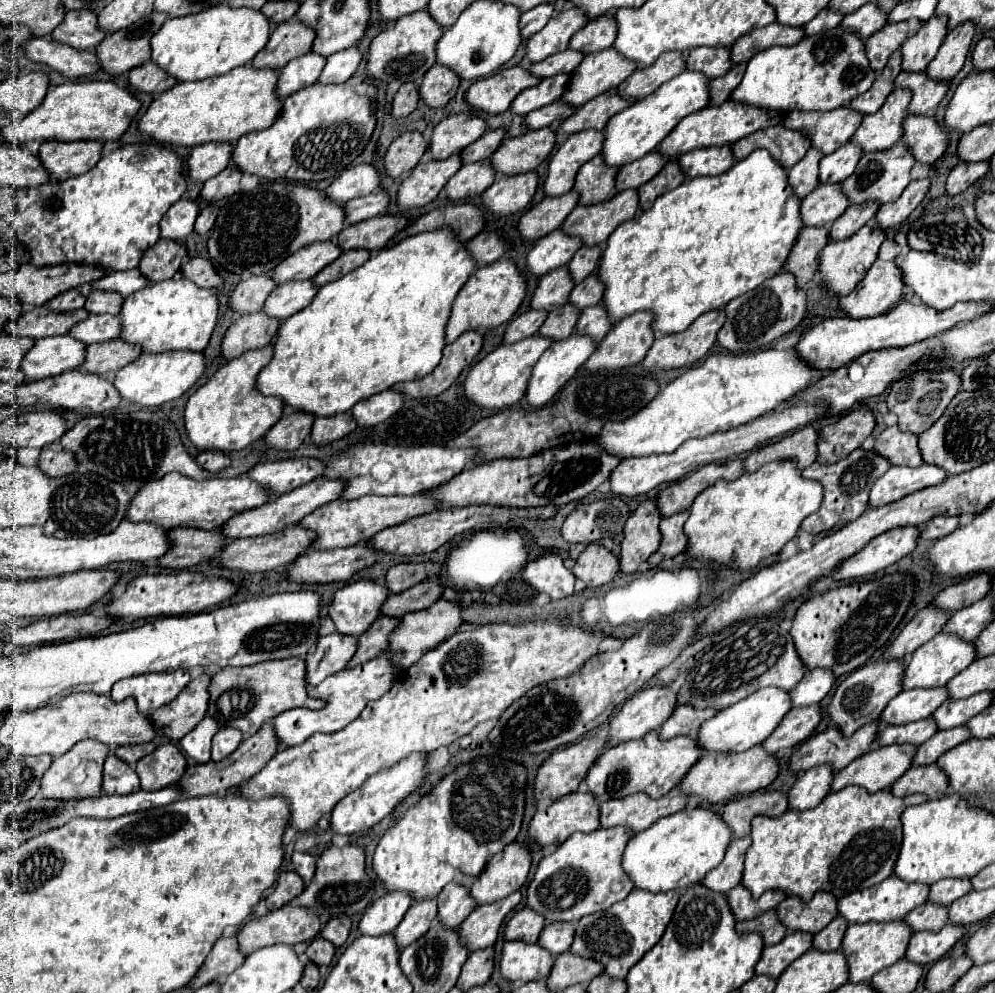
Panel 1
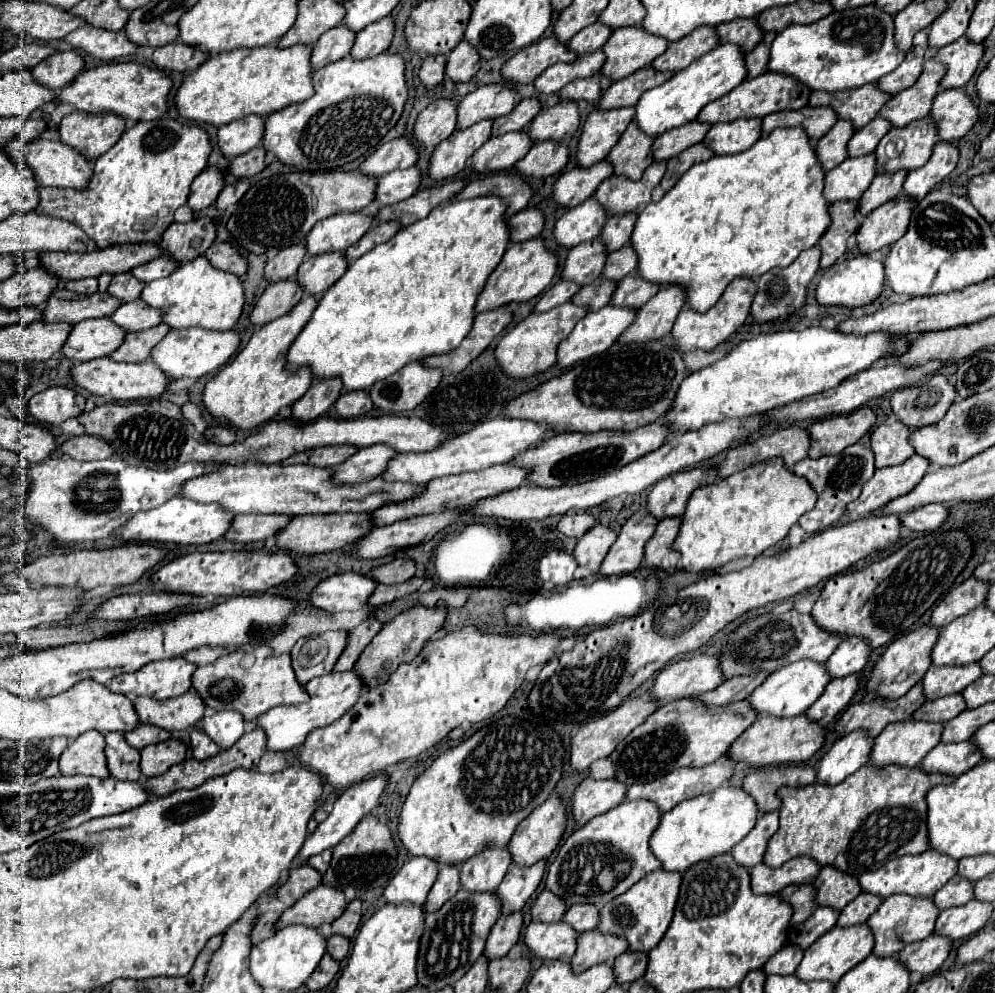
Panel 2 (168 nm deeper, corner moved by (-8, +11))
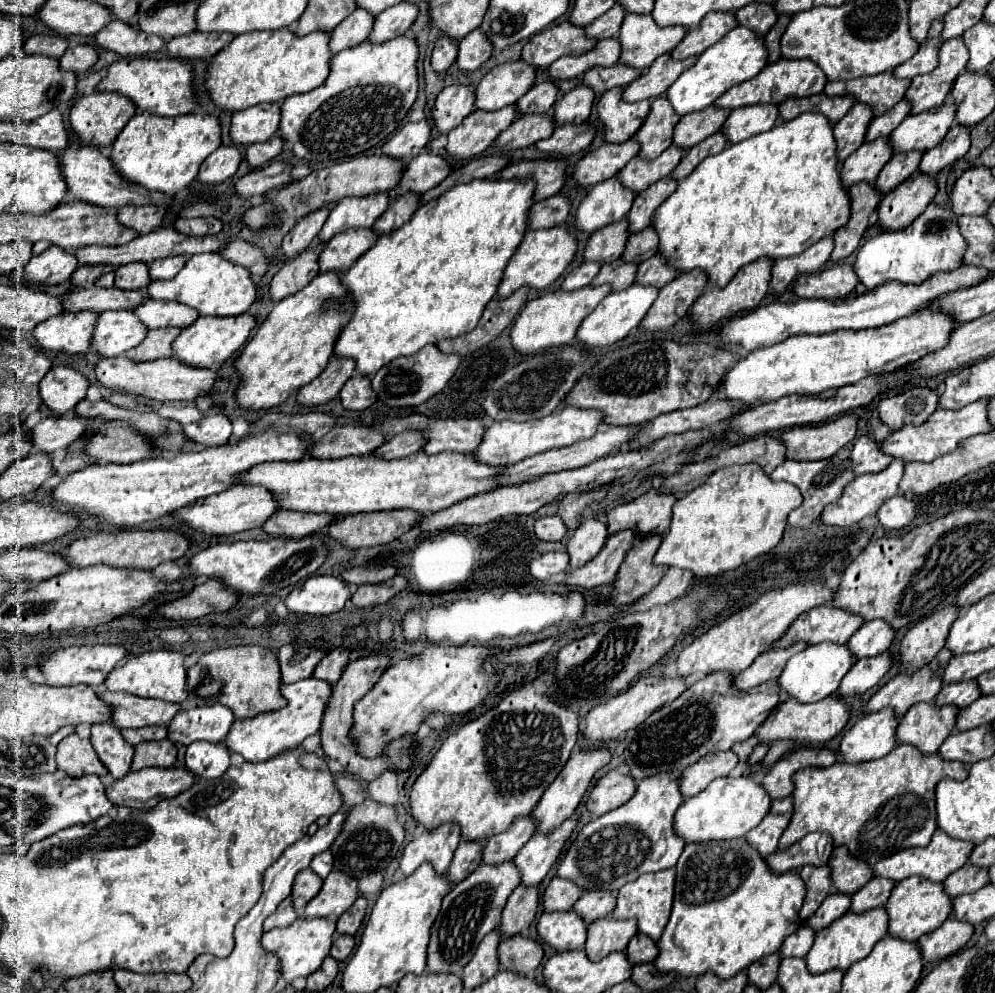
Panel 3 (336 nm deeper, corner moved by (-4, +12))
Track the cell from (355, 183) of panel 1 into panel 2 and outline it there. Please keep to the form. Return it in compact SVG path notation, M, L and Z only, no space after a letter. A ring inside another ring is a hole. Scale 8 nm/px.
M401 136L395 138L391 142L385 142L381 148L377 148L363 164L361 164L361 172L367 176L383 176L391 170L397 168L411 168L417 162L417 146Z

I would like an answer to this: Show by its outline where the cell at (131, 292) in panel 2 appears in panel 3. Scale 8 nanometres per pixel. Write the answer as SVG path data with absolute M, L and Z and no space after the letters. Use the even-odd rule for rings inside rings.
M145 263L121 265L115 271L115 287L119 289L145 289L151 283Z

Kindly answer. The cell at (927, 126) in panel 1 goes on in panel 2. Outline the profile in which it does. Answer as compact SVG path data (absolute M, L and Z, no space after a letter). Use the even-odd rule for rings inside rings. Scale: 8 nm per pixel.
M963 88L941 90L933 100L931 114L935 116L939 138L949 142L963 138L979 120L979 108Z

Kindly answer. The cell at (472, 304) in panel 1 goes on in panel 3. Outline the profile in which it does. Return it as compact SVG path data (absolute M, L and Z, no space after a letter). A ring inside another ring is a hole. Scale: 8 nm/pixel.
M563 225L551 227L551 229L541 229L541 231L527 231L527 235L523 237L515 255L509 259L509 263L505 267L503 279L497 289L497 297L507 299L513 291L517 291L523 285L533 287L533 289L547 289L549 285L553 285L553 281L557 277L563 275L565 267L573 261L575 253L577 253L575 235Z

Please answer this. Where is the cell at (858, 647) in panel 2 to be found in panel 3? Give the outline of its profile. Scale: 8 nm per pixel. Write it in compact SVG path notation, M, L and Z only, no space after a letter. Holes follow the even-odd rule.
M867 621L853 633L847 647L851 649L851 655L855 659L863 659L885 653L891 641L893 641L893 629L885 621Z

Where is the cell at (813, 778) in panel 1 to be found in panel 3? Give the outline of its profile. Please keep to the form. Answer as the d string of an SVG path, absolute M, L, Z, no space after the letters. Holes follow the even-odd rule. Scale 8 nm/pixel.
M881 709L859 719L841 739L839 761L857 765L887 755L895 747L897 723L891 709Z

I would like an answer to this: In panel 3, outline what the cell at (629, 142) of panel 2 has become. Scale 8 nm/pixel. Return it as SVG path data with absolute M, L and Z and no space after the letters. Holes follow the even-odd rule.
M657 97L651 101L651 111L639 131L631 137L641 145L637 157L645 161L653 161L659 157L669 145L671 145L671 135L673 127L679 121L675 113L671 113L671 105L667 105L665 97Z

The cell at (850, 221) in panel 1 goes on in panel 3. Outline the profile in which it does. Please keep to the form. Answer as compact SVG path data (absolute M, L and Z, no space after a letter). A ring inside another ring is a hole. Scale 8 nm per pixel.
M921 151L895 153L891 157L891 161L887 161L887 165L881 169L879 177L875 179L875 183L873 183L875 189L883 195L887 195L887 191L893 191L901 181L905 181L911 173L917 171L921 155L923 155Z

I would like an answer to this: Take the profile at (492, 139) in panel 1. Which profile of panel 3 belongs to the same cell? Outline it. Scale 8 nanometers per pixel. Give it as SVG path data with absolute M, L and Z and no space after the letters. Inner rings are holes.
M543 81L539 85L533 85L517 105L517 117L523 115L535 115L535 113L549 113L555 99L557 99L557 85L553 81Z

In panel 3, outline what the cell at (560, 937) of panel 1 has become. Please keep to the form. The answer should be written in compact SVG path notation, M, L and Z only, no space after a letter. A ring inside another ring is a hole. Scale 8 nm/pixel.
M587 891L583 893L577 903L573 905L573 911L585 921L593 923L597 919L607 917L615 907L615 893L603 893L601 891Z

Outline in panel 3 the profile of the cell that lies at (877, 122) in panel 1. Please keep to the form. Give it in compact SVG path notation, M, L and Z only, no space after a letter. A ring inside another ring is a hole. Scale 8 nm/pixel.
M961 37L945 41L939 49L937 67L927 75L915 77L909 89L905 91L905 101L911 103L911 113L917 115L941 105L949 95L955 77L963 73L965 63L967 63L967 49Z

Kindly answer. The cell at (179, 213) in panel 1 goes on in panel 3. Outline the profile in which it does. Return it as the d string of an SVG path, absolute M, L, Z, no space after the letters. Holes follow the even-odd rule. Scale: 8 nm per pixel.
M219 147L217 151L213 151L201 165L197 181L201 185L221 185L223 181L227 181L239 167L241 163L241 151L237 147Z

